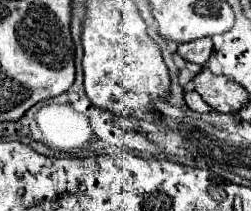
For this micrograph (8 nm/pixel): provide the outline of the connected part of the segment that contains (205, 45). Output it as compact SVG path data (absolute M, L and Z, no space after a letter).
M200 38L200 40L194 40L194 42L178 44L178 54L186 62L206 64L208 58L210 58L210 54L212 54L212 40L210 38Z

